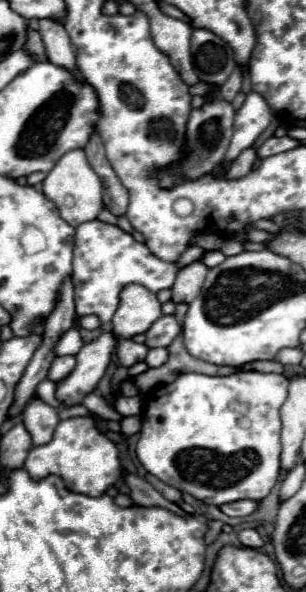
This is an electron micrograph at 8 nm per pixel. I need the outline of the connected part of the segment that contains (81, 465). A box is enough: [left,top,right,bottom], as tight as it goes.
[23,417,121,497]

